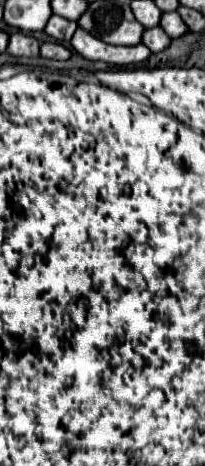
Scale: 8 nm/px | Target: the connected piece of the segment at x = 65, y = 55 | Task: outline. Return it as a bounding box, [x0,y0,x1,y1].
[41,41,71,61]

